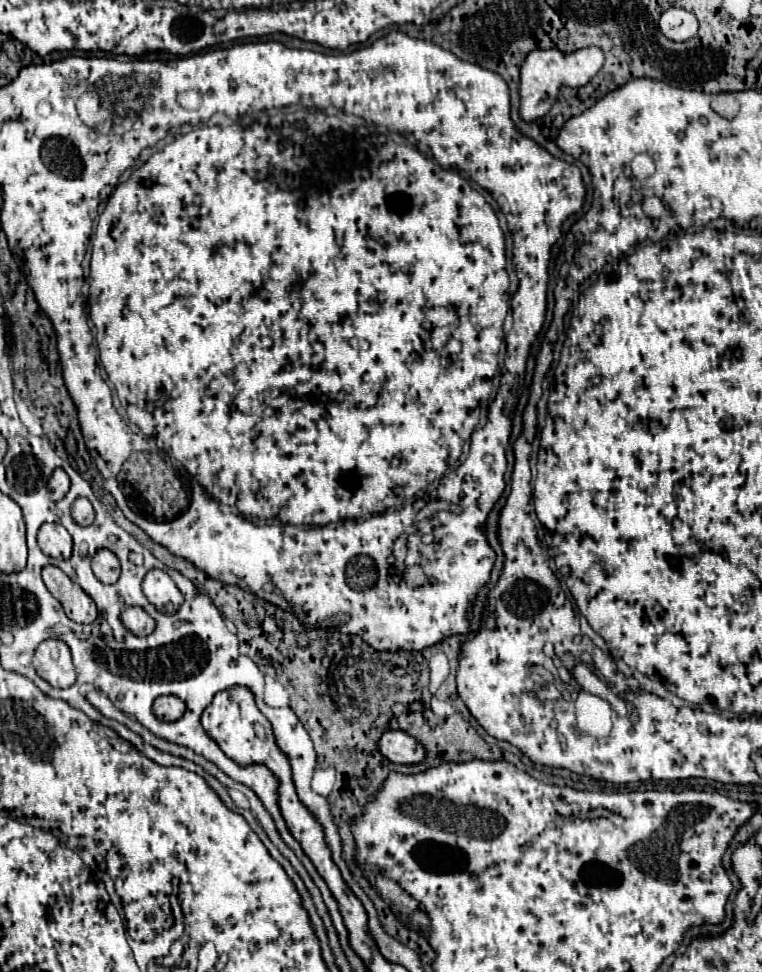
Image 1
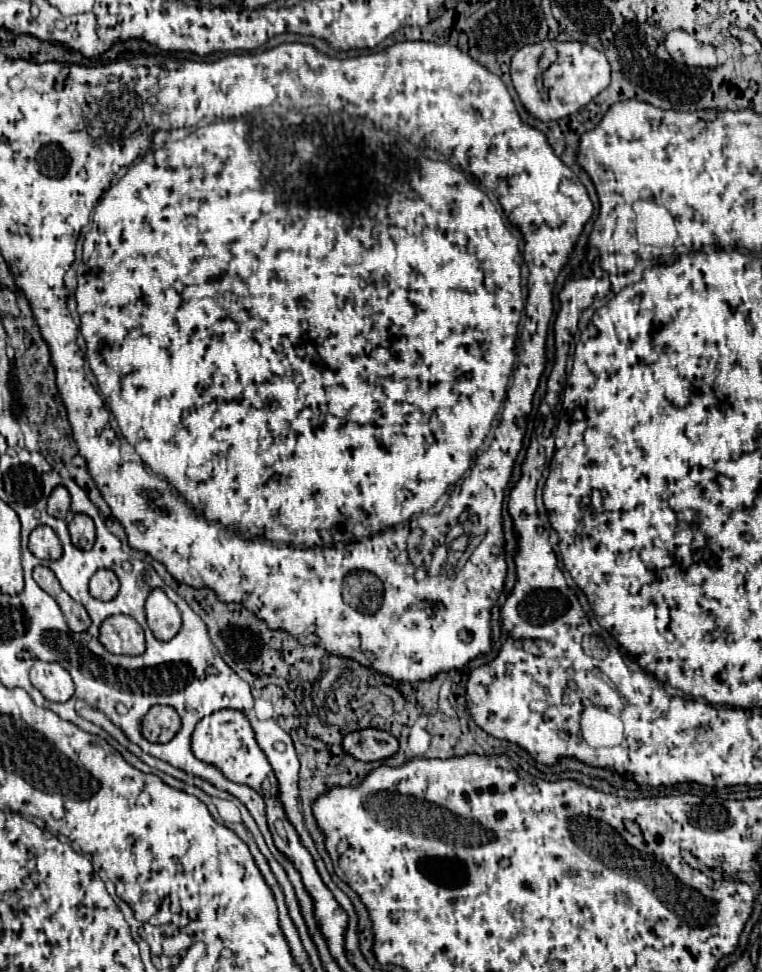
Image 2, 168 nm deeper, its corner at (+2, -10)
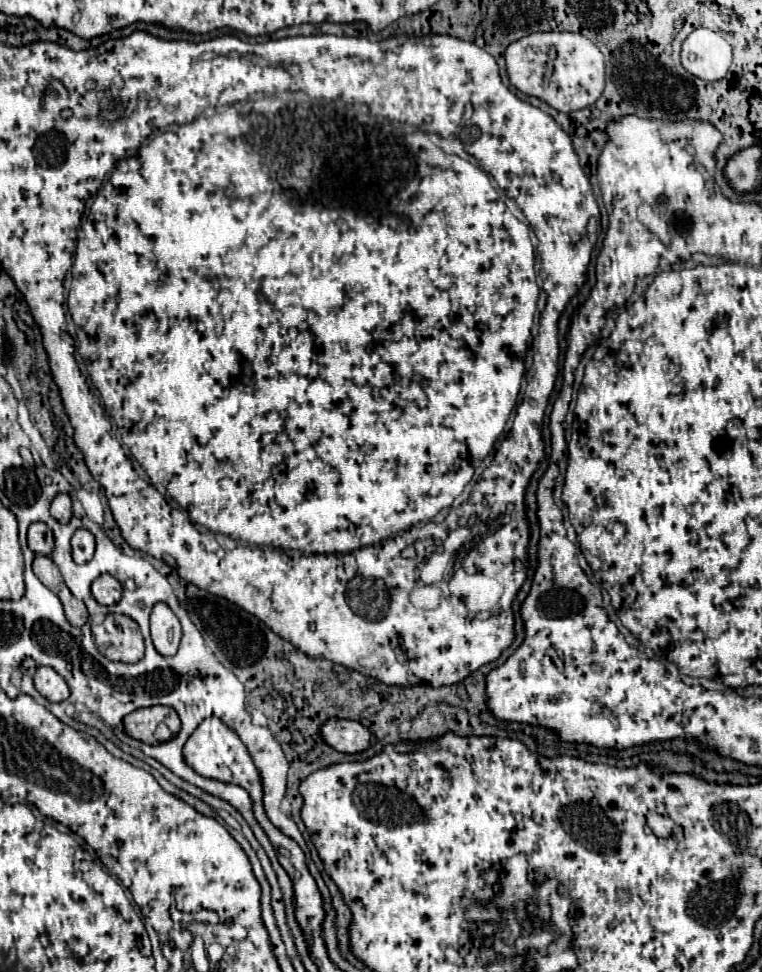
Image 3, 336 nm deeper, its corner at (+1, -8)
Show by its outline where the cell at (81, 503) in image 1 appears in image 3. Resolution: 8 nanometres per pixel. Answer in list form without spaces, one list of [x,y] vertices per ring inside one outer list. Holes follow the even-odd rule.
[[[77,529],[73,539],[71,539],[71,547],[73,547],[73,561],[75,563],[87,563],[93,557],[95,551],[95,539],[89,531],[85,529]]]

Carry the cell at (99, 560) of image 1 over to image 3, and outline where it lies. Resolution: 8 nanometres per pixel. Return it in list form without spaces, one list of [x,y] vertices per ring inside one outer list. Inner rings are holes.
[[[103,573],[99,575],[93,585],[91,585],[91,591],[93,591],[93,597],[101,603],[101,605],[115,605],[121,601],[121,593],[123,593],[123,587],[121,583],[109,575],[109,573]]]

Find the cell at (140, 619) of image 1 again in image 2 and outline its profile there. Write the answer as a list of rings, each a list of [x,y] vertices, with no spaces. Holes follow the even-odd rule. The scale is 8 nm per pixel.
[[[112,615],[100,627],[102,645],[118,655],[144,653],[144,631],[134,617]]]

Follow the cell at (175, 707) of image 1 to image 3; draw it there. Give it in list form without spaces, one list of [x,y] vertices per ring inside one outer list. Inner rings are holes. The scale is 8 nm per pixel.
[[[155,705],[155,707],[145,707],[145,709],[137,709],[137,711],[129,713],[123,719],[123,731],[133,739],[155,745],[157,739],[153,737],[153,733],[159,723],[165,723],[171,729],[171,735],[177,735],[177,731],[181,727],[179,715],[171,707]]]

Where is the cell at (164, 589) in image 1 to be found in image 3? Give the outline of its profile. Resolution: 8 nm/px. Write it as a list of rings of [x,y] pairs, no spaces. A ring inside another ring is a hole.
[[[157,603],[151,613],[151,637],[159,655],[175,655],[181,641],[181,623],[177,615],[165,605]]]

